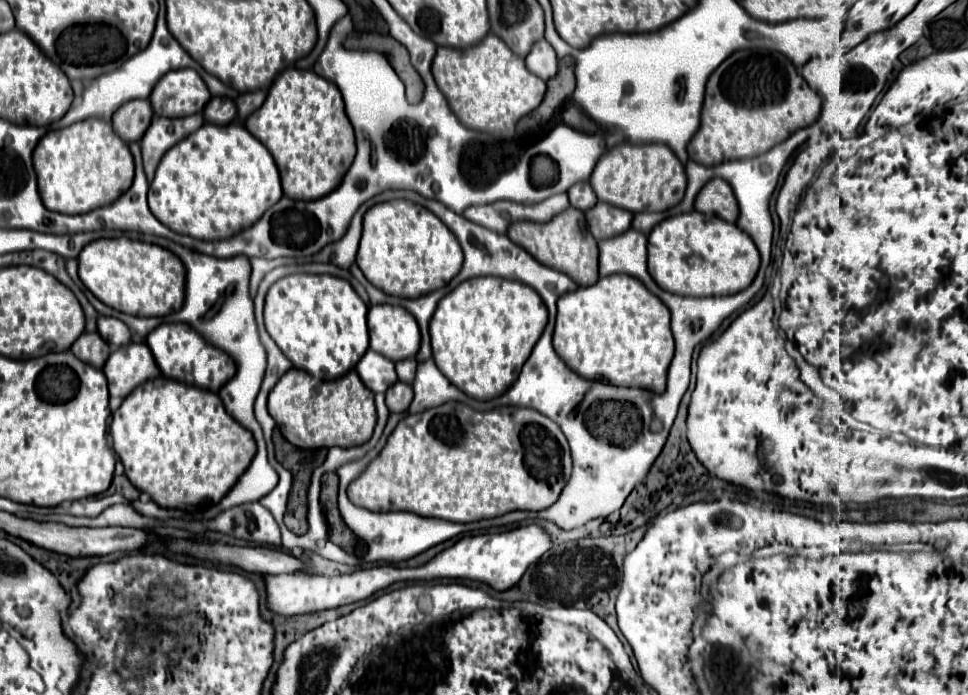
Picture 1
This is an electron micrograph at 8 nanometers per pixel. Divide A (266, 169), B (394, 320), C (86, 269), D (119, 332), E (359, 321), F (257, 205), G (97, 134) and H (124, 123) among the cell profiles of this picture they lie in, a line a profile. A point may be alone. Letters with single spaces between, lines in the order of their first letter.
A F
B
C
D
E
G
H

